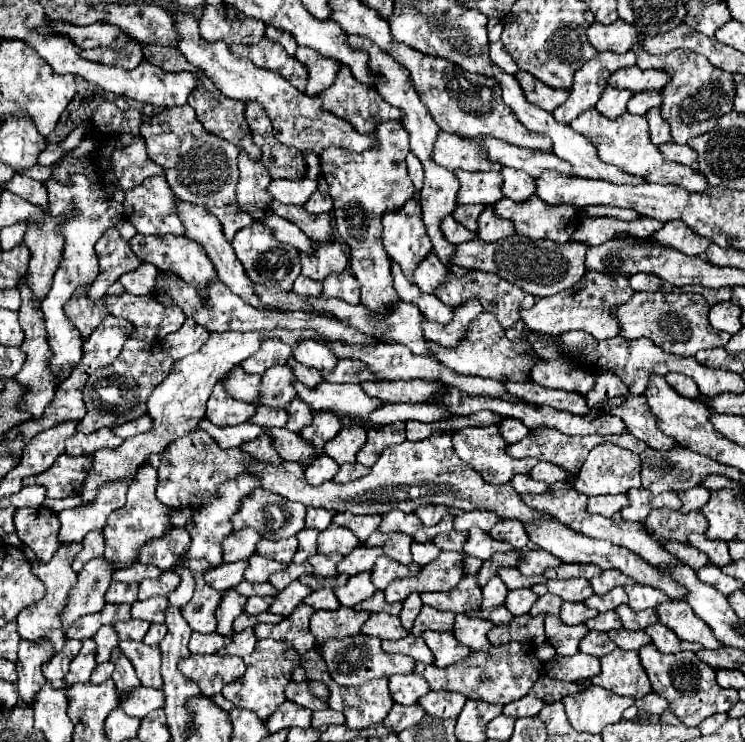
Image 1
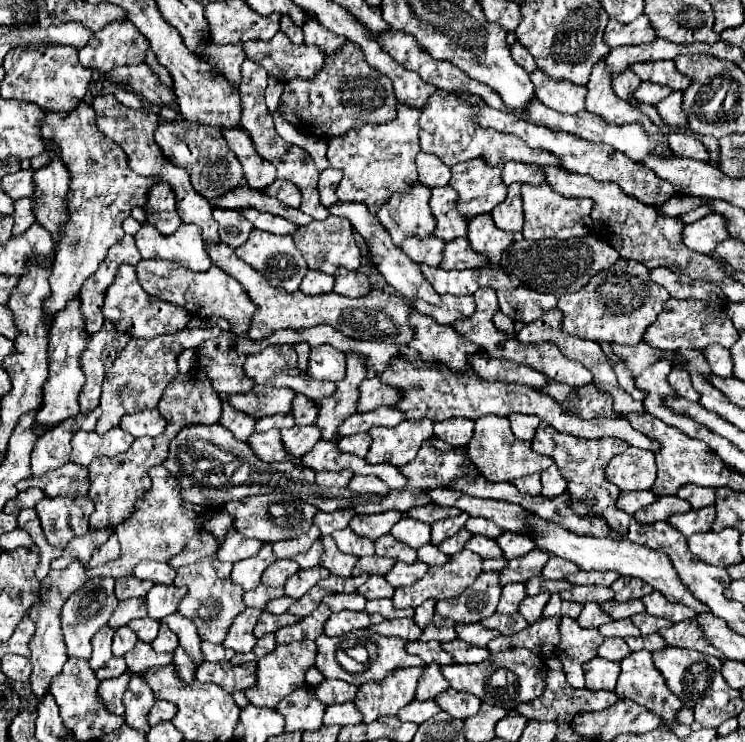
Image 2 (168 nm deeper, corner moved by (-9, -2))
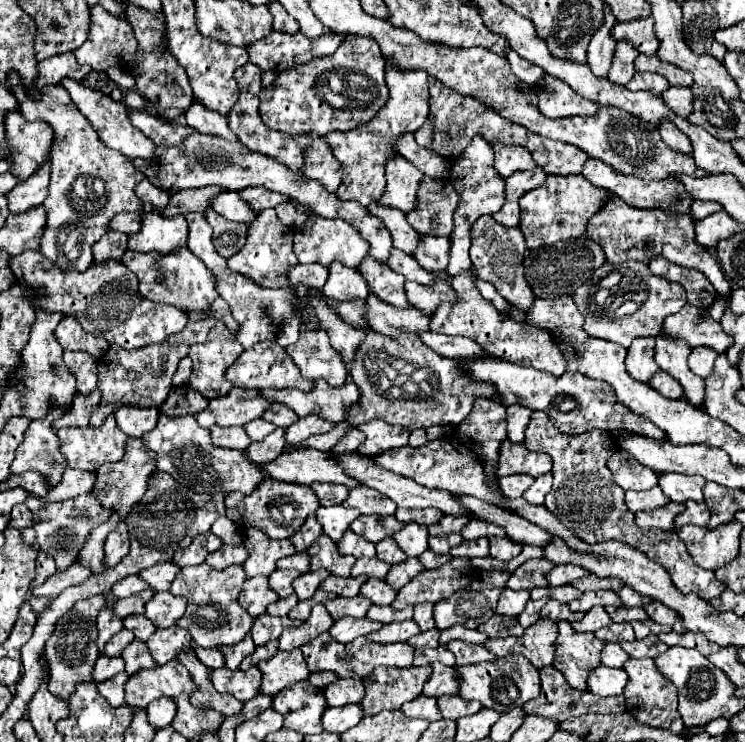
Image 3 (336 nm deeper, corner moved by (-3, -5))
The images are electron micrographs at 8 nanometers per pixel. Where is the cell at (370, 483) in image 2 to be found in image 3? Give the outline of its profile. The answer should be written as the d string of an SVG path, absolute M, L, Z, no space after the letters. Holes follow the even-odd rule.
M357 486L349 490L347 500L343 502L345 508L357 508L361 514L381 514L389 516L395 514L395 502L389 500L385 494L369 488L369 486Z

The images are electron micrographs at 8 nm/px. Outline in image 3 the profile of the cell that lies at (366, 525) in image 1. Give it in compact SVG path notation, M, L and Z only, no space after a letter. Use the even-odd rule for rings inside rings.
M373 514L373 516L359 516L359 518L351 524L351 530L353 530L355 534L371 540L371 542L379 542L379 540L383 540L383 538L399 532L401 526L403 526L403 524L397 522L395 516L385 518L385 516L375 516L375 514Z

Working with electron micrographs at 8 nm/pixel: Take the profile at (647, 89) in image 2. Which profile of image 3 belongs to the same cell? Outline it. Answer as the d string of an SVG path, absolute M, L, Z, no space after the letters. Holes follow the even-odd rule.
M635 72L631 82L627 84L627 88L633 90L633 92L647 90L651 94L661 96L669 88L669 82L661 74L657 74L657 72Z

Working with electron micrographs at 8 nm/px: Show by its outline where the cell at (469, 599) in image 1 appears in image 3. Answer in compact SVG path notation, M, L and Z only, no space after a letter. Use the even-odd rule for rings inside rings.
M489 570L481 572L467 590L455 592L447 600L435 604L435 624L439 630L461 624L465 628L479 628L493 614L499 594L505 590L511 572Z

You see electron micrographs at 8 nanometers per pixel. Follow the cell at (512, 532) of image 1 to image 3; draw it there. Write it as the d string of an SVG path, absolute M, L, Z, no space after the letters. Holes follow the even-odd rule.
M489 538L491 542L491 558L497 558L497 560L503 560L503 562L509 562L511 558L515 558L519 552L521 552L521 544L513 542L511 538Z

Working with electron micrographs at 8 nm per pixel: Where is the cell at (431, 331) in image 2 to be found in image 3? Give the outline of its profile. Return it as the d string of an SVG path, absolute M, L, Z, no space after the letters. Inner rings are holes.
M375 294L365 298L365 320L381 334L401 334L401 330L419 334L419 330L429 330L429 316L421 314L421 310L389 306Z

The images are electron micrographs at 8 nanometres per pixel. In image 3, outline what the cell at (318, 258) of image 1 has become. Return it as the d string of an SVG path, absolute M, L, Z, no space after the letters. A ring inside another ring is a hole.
M311 214L305 220L305 224L299 230L295 230L295 254L301 264L317 262L321 266L329 266L331 262L341 262L345 266L355 268L361 262L361 258L369 254L369 242L365 242L361 234L349 222L341 218L327 220L327 218Z

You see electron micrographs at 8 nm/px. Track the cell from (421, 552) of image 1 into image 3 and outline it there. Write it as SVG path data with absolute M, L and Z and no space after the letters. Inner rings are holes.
M425 550L421 556L419 556L419 560L423 562L423 566L425 568L437 568L437 566L441 566L441 564L445 564L445 562L449 562L451 560L451 556L449 554L445 554L445 556L437 556L435 552L431 552L431 550Z

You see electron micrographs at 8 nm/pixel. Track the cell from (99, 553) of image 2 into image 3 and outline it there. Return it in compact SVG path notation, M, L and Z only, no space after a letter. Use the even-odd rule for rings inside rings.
M123 520L117 522L117 528L105 540L105 564L117 566L129 554L129 534Z

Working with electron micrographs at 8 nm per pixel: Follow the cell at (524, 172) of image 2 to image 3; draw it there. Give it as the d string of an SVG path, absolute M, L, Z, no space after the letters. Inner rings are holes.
M491 142L491 146L495 152L495 168L503 178L517 170L533 170L533 166L537 166L525 146L511 146L505 142Z

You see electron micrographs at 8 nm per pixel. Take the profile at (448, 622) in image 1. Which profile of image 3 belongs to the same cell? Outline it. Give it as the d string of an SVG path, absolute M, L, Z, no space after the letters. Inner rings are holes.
M433 628L433 630L427 630L427 632L421 632L413 638L409 638L409 644L413 648L437 648L439 646L439 630Z

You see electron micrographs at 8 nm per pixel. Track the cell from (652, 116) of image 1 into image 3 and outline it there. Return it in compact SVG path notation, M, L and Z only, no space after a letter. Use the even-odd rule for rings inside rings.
M669 88L663 92L663 102L681 118L687 118L693 112L693 94L691 88Z

